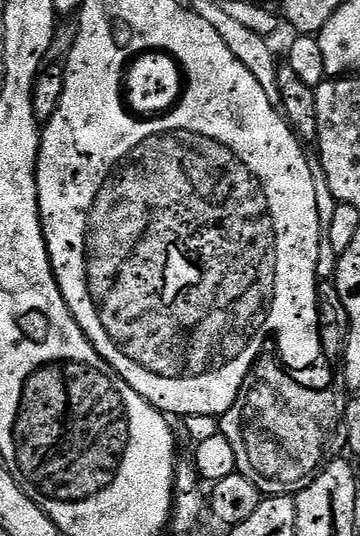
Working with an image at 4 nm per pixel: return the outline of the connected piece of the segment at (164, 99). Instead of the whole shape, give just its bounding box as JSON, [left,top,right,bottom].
[116,48,192,124]

